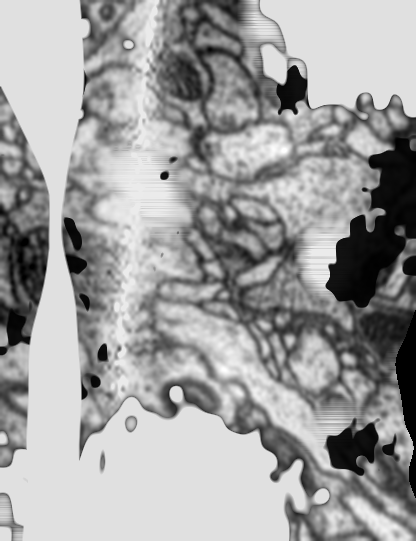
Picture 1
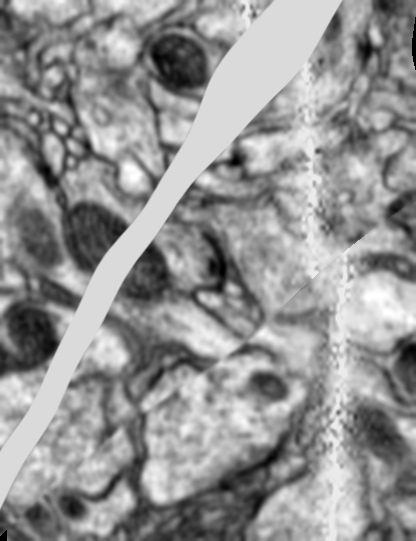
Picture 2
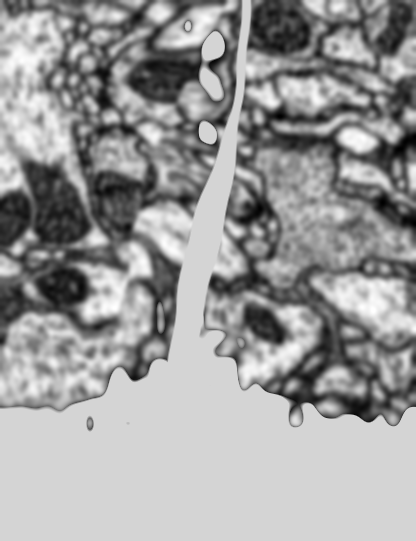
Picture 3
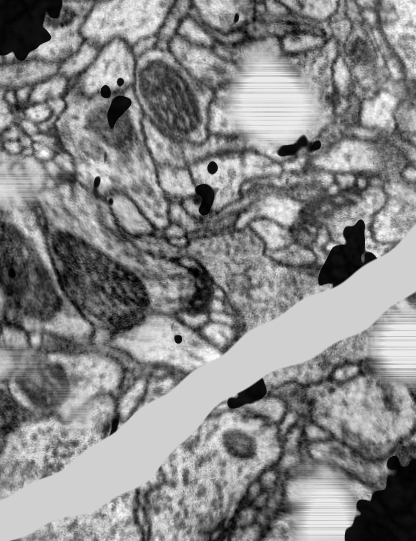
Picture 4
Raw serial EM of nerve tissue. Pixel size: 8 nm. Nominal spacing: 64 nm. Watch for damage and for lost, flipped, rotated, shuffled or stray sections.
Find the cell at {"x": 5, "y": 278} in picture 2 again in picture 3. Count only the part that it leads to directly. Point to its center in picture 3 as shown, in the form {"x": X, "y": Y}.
{"x": 42, "y": 255}

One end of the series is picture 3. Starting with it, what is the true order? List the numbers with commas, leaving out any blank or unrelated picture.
3, 4, 2, 1

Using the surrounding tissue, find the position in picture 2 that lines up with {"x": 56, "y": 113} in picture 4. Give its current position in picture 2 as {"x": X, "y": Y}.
{"x": 68, "y": 78}

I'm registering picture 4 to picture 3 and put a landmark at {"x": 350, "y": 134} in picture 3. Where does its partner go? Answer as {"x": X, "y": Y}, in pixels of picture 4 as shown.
{"x": 268, "y": 204}

